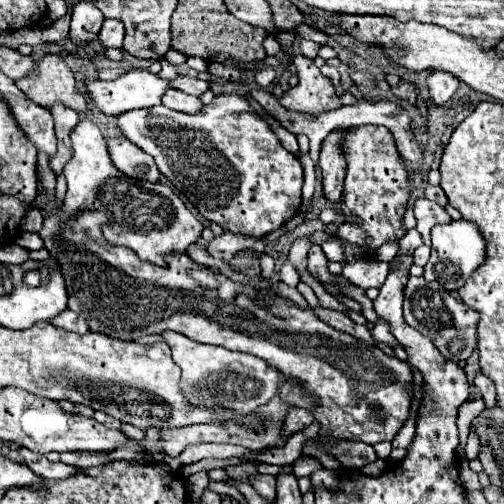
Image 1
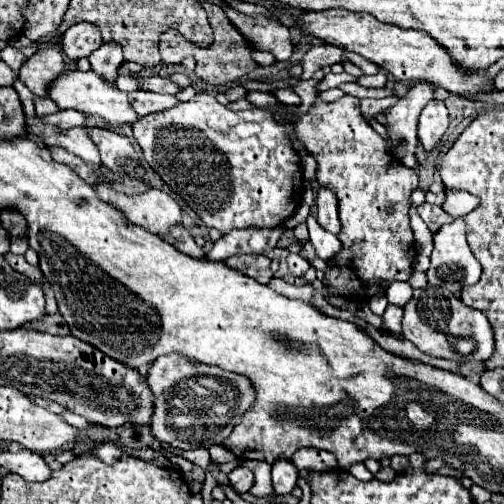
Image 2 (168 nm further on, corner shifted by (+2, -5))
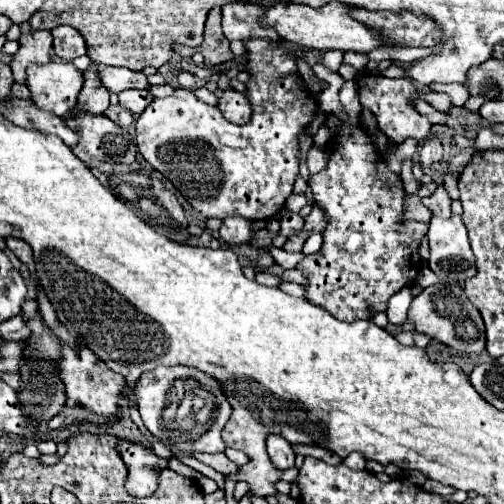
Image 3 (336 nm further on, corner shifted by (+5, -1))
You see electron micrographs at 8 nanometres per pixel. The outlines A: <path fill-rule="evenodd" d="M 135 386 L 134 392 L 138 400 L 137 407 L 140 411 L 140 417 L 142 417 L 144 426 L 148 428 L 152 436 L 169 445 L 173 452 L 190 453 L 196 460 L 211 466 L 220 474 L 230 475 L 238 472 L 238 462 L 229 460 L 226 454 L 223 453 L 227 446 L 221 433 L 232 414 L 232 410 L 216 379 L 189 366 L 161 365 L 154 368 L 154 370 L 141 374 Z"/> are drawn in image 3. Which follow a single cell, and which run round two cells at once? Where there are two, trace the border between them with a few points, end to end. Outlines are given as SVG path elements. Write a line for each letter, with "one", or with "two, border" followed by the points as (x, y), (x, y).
A: two, border (190, 453), (195, 450), (207, 453), (222, 453)

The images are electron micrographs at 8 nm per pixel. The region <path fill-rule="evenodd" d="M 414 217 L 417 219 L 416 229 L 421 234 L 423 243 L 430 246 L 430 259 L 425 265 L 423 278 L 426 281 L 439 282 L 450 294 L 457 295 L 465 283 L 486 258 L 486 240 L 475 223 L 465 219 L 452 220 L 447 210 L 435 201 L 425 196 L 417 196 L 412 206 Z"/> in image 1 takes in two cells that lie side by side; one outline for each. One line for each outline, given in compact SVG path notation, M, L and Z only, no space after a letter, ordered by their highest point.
M417 196L412 206L414 217L417 219L416 229L421 234L423 243L427 246L432 245L431 230L435 225L449 223L452 217L449 216L447 210L435 201L430 201L425 196Z
M465 219L451 220L449 223L435 225L431 230L432 245L430 259L425 265L423 278L426 281L439 282L450 294L457 295L465 283L486 258L486 240L475 223Z

